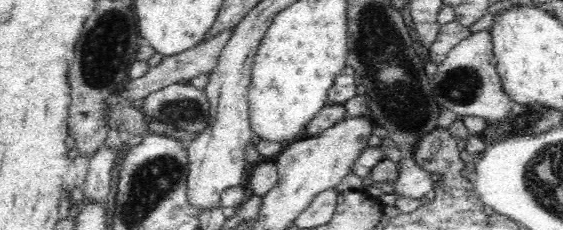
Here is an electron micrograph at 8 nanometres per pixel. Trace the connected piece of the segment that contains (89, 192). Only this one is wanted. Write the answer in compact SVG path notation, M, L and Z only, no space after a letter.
M103 145L89 160L88 174L83 182L83 198L93 202L107 202L110 196L110 172L118 159L119 150Z

